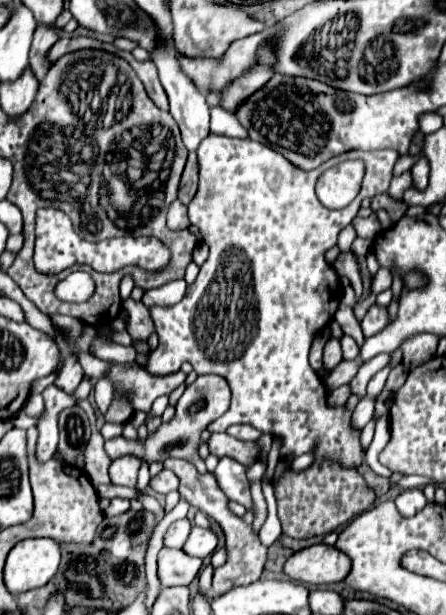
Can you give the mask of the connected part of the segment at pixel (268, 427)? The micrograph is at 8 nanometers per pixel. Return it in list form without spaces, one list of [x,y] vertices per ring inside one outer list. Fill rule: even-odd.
[[[210,134],[206,140],[202,140],[202,144],[200,144],[196,154],[198,154],[198,166],[200,166],[200,180],[198,180],[198,192],[192,198],[192,202],[188,204],[188,218],[190,218],[190,224],[194,224],[202,232],[204,240],[208,242],[210,256],[200,266],[200,272],[198,272],[194,284],[188,286],[184,298],[178,304],[174,304],[174,306],[150,306],[148,308],[150,310],[150,318],[154,322],[154,330],[158,334],[158,346],[154,350],[150,350],[150,354],[146,358],[146,364],[144,364],[144,370],[150,372],[152,376],[168,376],[168,374],[178,372],[184,362],[190,362],[194,372],[198,372],[198,374],[218,374],[218,376],[226,378],[226,382],[228,382],[228,386],[232,390],[232,404],[230,404],[230,408],[218,420],[214,420],[214,424],[208,426],[208,430],[222,432],[222,430],[226,430],[232,424],[250,424],[256,430],[260,430],[262,434],[270,434],[272,438],[282,442],[280,458],[292,458],[294,460],[294,458],[298,458],[302,454],[310,454],[312,452],[314,460],[330,460],[330,462],[340,464],[342,468],[358,468],[364,462],[364,448],[360,444],[360,430],[352,426],[352,412],[346,406],[328,406],[326,384],[310,368],[310,364],[308,364],[308,350],[310,350],[314,334],[318,330],[322,330],[334,318],[334,312],[336,312],[336,308],[340,304],[340,298],[342,298],[340,278],[336,276],[334,268],[324,262],[324,252],[336,244],[338,232],[352,222],[352,218],[358,214],[360,202],[364,198],[372,198],[376,194],[388,192],[388,186],[390,186],[390,180],[392,180],[392,170],[394,170],[396,160],[398,160],[398,152],[388,150],[388,148],[386,150],[374,150],[374,152],[350,150],[350,152],[344,152],[340,156],[330,158],[328,162],[318,166],[316,170],[298,170],[294,164],[290,164],[290,160],[286,160],[284,156],[280,156],[278,152],[274,152],[272,148],[268,148],[268,146],[264,146],[260,142]],[[348,158],[362,158],[366,162],[366,176],[364,176],[364,182],[362,182],[362,190],[356,196],[356,200],[352,204],[348,204],[346,208],[342,208],[342,210],[328,210],[316,198],[314,184],[318,180],[318,174],[328,170],[332,164],[338,164],[338,162],[348,160]]]

